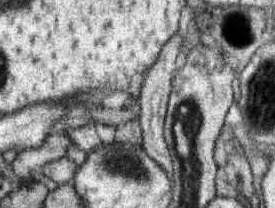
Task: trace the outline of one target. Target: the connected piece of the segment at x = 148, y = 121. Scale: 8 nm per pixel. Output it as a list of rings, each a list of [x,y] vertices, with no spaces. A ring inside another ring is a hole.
[[[176,33],[163,45],[157,60],[143,74],[144,78],[142,80],[140,97],[138,100],[140,106],[139,110],[141,110],[140,125],[142,128],[143,148],[145,149],[145,152],[155,162],[157,162],[163,170],[165,170],[172,186],[174,183],[173,161],[167,141],[165,140],[164,126],[173,78],[175,77],[173,75],[173,71],[175,70],[175,64],[177,64],[177,56],[179,56],[179,52],[181,51],[181,44],[183,44],[183,40],[183,36]]]

